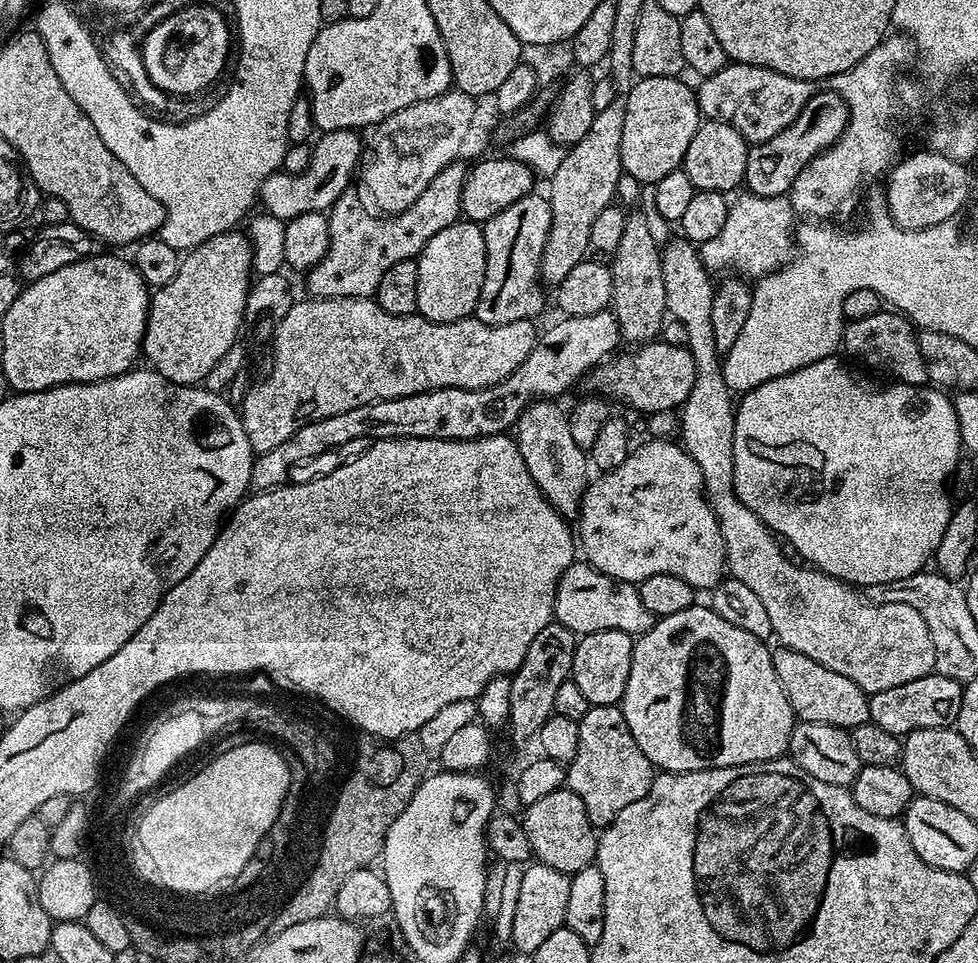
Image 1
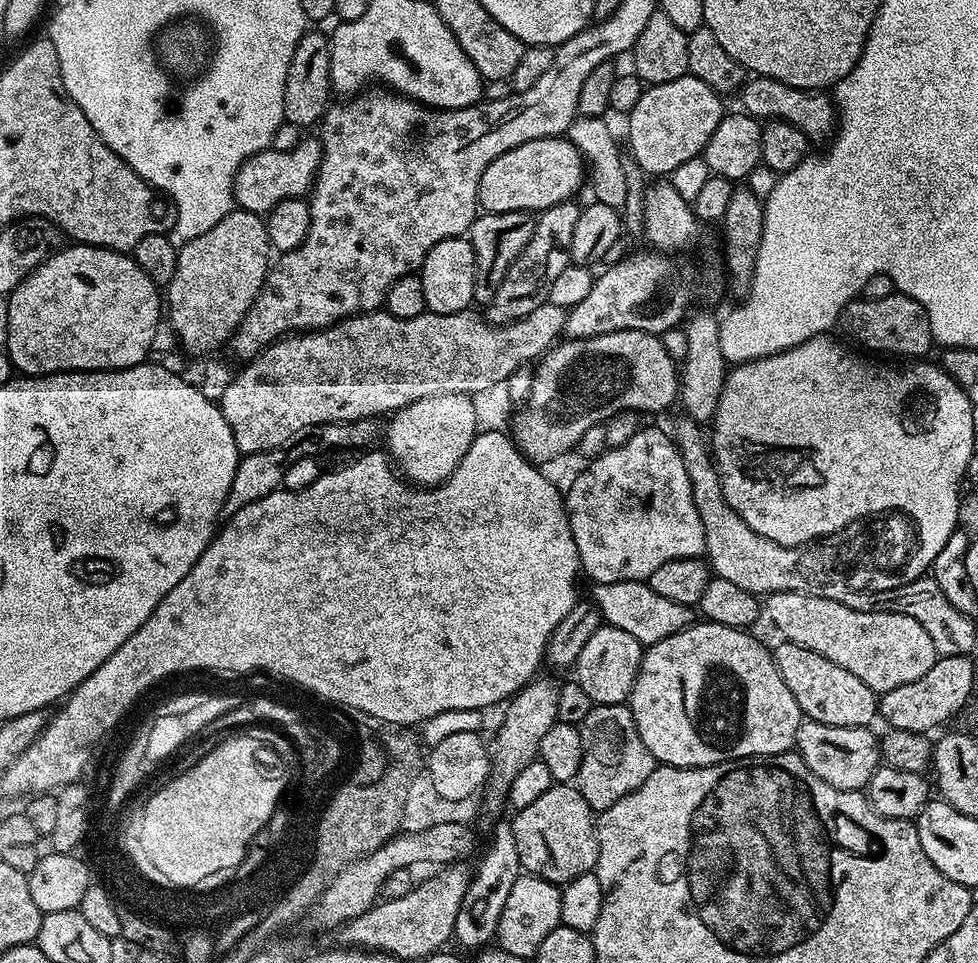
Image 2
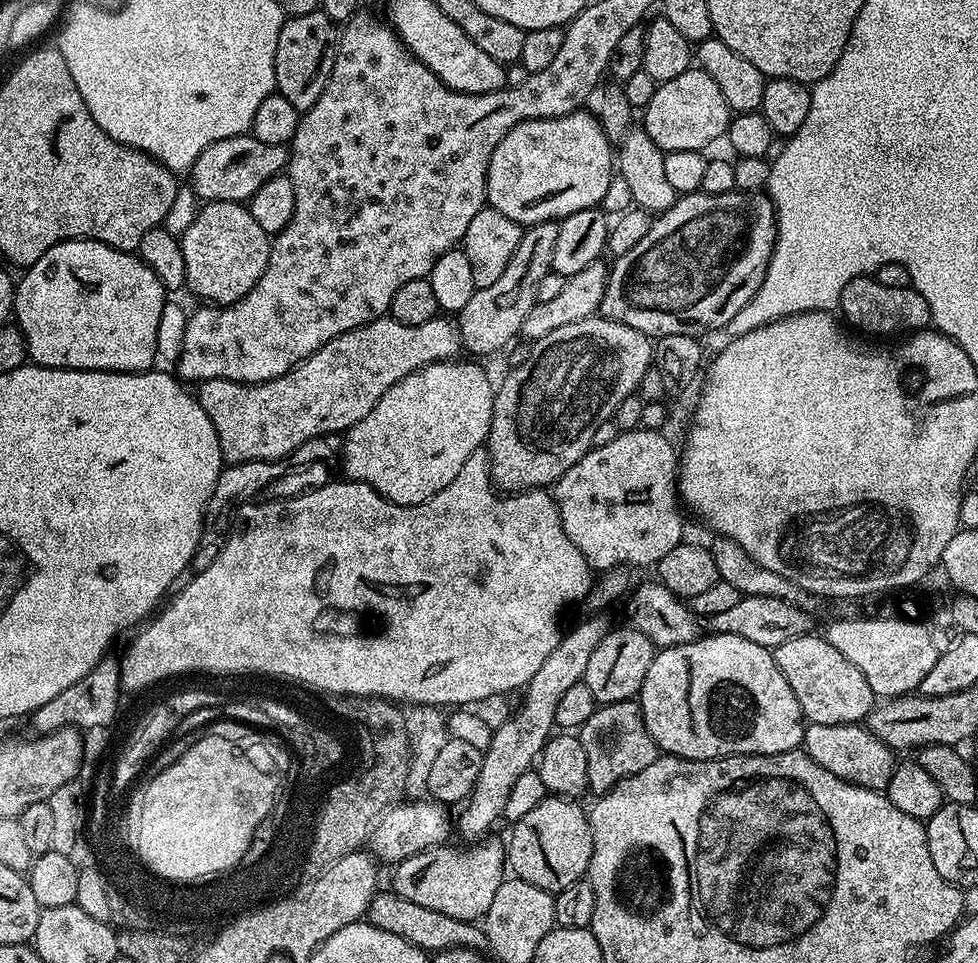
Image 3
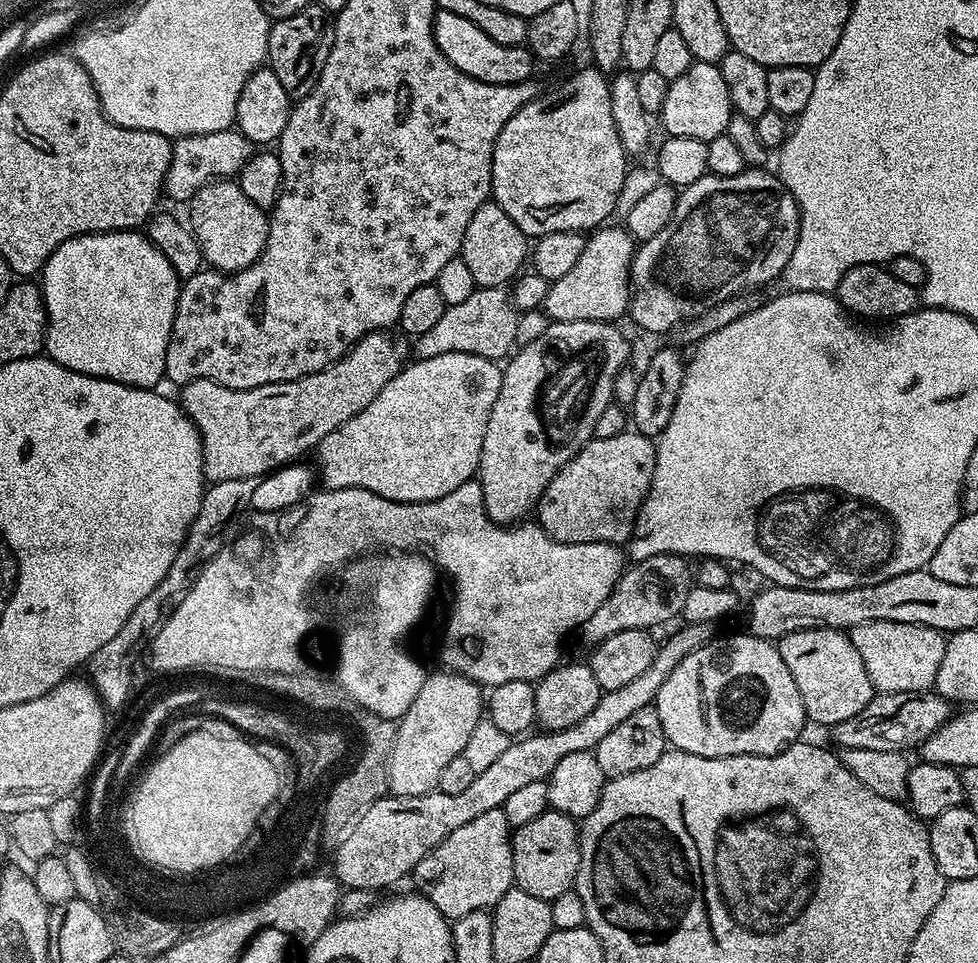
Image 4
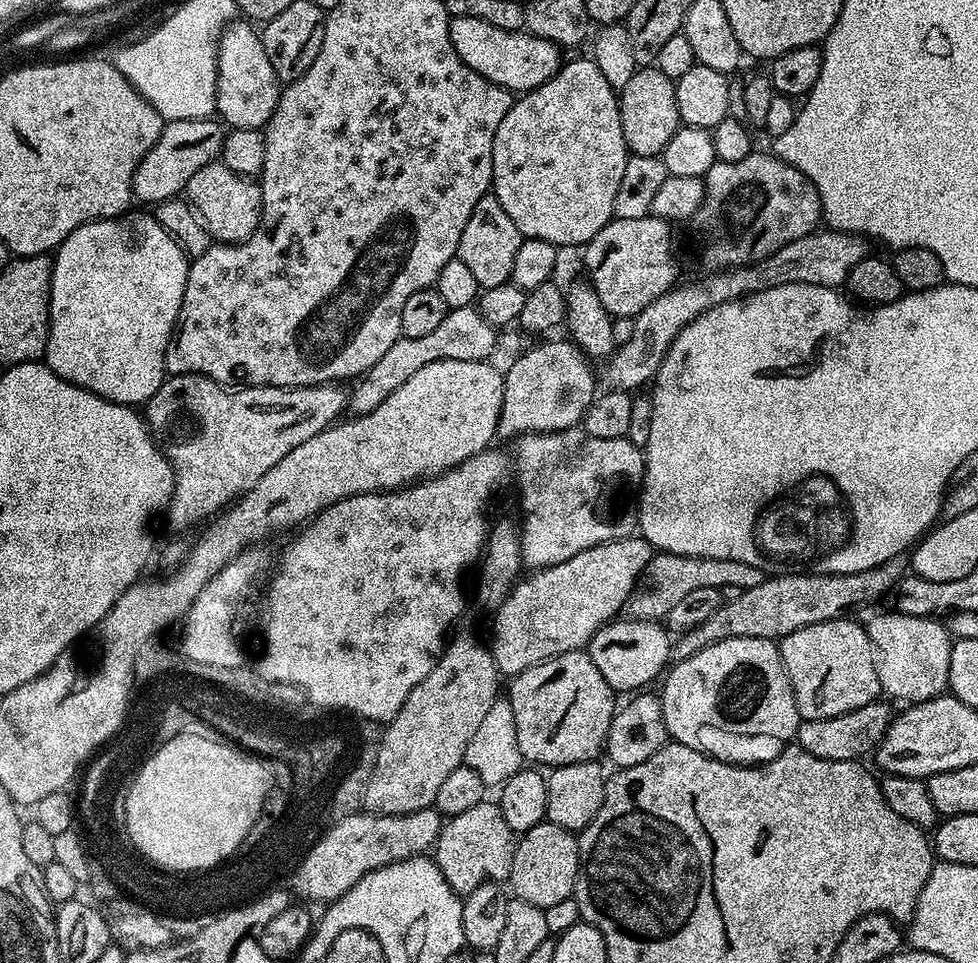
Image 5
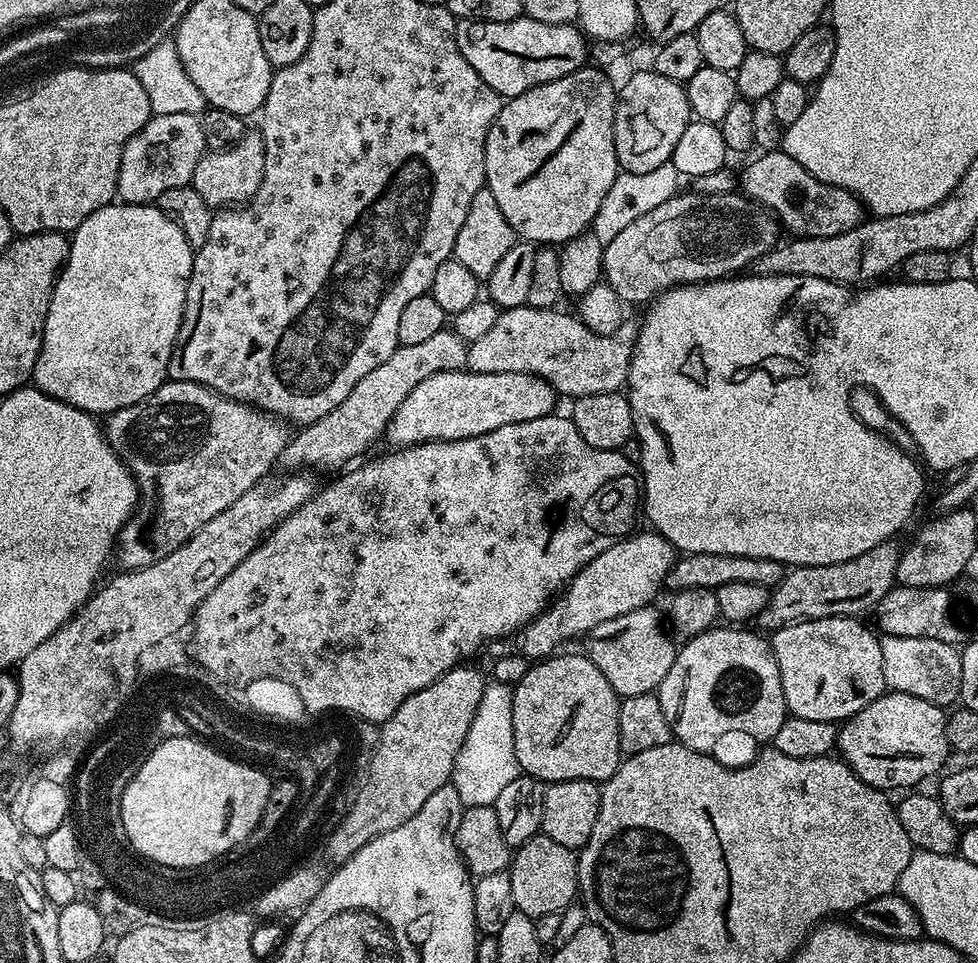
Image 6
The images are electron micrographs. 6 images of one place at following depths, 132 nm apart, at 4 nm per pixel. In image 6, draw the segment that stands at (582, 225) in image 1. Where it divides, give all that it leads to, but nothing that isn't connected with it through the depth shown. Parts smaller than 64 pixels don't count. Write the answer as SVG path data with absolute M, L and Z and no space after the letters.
M448 326L438 330L438 334L432 335L427 342L418 342L414 346L400 344L394 354L382 362L382 366L370 370L370 374L366 374L350 394L346 394L346 402L334 406L330 414L322 414L322 418L314 423L303 425L297 431L300 433L289 439L288 445L280 451L279 467L292 468L288 470L343 469L359 461L365 455L363 452L379 436L381 439L387 433L398 406L406 402L406 394L410 394L418 382L426 382L426 378L439 372L461 371L467 363L468 344Z

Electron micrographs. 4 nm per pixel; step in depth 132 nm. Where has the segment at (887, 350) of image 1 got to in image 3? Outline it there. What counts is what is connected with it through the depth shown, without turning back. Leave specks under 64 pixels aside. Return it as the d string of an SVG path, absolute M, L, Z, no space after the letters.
M871 275L851 279L842 289L839 304L839 313L846 322L848 320L858 329L870 334L894 334L896 332L906 334L921 331L929 327L932 321L926 298L918 294L916 288L893 289L878 282Z

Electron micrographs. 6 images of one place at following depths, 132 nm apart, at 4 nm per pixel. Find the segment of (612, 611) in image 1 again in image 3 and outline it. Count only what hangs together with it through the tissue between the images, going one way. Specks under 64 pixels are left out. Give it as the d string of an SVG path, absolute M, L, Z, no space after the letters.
M659 582L640 584L628 600L628 620L631 627L637 628L657 649L686 646L704 636L734 634L746 638L746 642L755 642L757 646L775 650L782 642L790 642L795 636L806 636L813 631L813 613L794 606L782 598L765 596L741 596L740 601L731 610L723 614L694 614L691 603L679 600L666 586Z

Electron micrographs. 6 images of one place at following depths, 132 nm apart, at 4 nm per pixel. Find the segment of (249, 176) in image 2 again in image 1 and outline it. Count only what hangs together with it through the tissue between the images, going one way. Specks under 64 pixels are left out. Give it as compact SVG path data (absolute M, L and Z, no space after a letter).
M347 128L346 130L334 130L333 132L320 132L318 139L311 145L312 157L309 165L306 166L301 173L288 173L283 170L270 174L270 178L266 178L266 182L262 182L260 187L259 203L264 203L263 211L285 222L298 218L298 214L310 214L311 212L327 213L331 209L334 202L338 202L338 198L343 192L349 191L348 184L358 172L358 165L362 160L362 148L360 152L360 136L359 131Z

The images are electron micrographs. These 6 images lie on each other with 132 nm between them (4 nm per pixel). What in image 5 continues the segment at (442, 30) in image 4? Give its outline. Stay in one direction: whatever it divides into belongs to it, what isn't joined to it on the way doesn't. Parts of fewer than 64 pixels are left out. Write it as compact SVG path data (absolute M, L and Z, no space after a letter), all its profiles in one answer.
M461 16L451 17L448 25L450 42L454 42L458 58L462 58L462 62L470 66L470 70L482 74L482 78L508 89L513 94L523 94L542 86L561 66L561 49L527 30L507 32L498 30L498 26L490 26L490 22Z

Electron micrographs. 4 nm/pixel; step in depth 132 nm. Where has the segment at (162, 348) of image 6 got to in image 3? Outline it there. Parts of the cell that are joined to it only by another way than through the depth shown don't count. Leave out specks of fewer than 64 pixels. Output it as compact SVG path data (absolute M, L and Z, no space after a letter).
M64 240L46 250L46 254L42 254L42 258L38 258L38 262L31 264L21 276L24 277L16 284L14 320L24 336L24 345L28 347L31 363L39 364L42 368L74 368L86 372L146 372L155 365L152 363L156 360L156 339L160 336L160 319L164 316L166 289L154 270L150 270L150 266L146 266L139 255L111 248L109 244L97 240Z

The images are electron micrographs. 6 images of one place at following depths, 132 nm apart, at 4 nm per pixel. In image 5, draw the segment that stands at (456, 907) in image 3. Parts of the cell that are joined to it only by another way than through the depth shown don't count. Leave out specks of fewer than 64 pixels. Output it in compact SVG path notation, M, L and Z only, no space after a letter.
M485 800L465 813L451 817L443 825L434 846L434 859L448 885L457 895L465 896L480 884L505 881L513 868L515 849L516 834L510 830L506 818L502 817L499 803Z

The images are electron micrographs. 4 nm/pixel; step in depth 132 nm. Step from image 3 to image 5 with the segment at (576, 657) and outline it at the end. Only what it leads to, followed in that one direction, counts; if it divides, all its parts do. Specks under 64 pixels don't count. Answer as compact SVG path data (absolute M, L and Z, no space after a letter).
M657 551L650 558L650 562L646 562L646 570L642 570L634 590L630 590L626 616L629 620L660 622L683 596L691 594L694 590L710 586L721 590L726 586L738 586L743 590L750 586L758 586L758 582L765 578L765 572L758 570L758 566L746 566L746 562L734 562L730 558L702 558Z

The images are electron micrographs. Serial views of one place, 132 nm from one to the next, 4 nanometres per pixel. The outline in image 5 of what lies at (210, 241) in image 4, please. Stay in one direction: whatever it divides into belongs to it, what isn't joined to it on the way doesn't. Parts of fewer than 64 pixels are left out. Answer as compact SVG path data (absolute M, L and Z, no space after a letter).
M219 162L202 166L194 178L190 178L186 189L186 199L196 210L196 215L204 221L204 226L213 241L222 244L241 244L258 230L262 214L262 194L255 179L234 174Z

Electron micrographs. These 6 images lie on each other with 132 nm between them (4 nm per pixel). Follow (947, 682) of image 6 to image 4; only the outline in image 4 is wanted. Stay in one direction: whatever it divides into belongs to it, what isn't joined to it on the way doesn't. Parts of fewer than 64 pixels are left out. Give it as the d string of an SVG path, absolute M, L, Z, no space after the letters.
M866 622L851 629L850 635L877 693L927 692L935 685L946 639L937 628L910 622Z

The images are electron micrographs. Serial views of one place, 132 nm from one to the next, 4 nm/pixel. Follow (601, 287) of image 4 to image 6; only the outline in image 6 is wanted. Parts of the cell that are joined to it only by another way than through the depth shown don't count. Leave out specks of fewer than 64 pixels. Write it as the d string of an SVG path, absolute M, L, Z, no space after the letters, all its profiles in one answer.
M684 190L672 196L662 206L635 219L626 230L615 235L609 245L604 246L602 276L625 305L647 305L667 288L677 288L679 284L703 284L706 280L723 280L747 269L744 268L747 264L748 267L755 265L758 258L776 247L781 239L780 232L782 233L782 228L776 217L763 204L749 200L739 191L703 196L695 190Z

